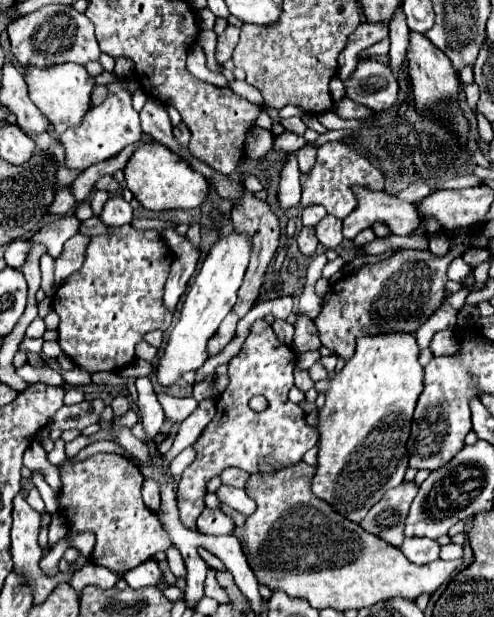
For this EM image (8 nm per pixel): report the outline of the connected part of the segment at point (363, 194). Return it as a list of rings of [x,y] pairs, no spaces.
[[[352,185],[352,193],[358,199],[352,215],[344,219],[344,237],[354,239],[362,229],[372,227],[376,221],[386,225],[390,233],[410,235],[420,221],[416,215],[416,207],[412,203],[402,201],[388,191],[370,191],[364,185]]]

